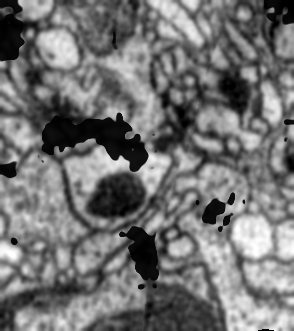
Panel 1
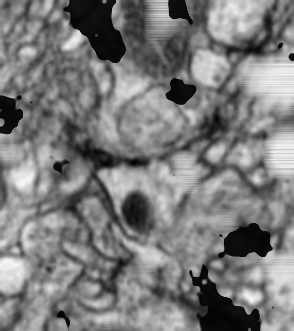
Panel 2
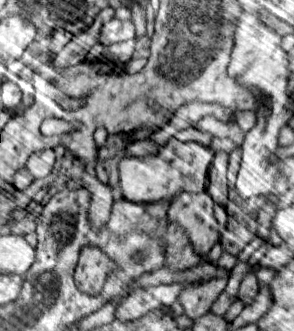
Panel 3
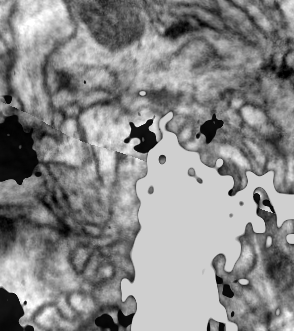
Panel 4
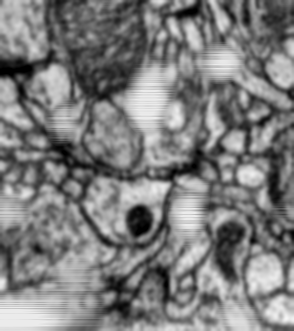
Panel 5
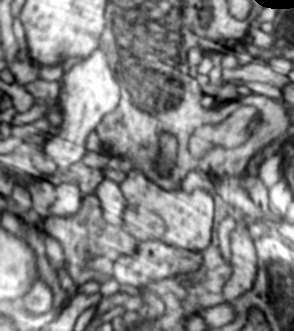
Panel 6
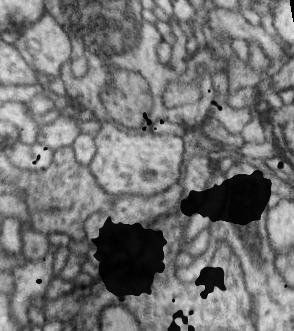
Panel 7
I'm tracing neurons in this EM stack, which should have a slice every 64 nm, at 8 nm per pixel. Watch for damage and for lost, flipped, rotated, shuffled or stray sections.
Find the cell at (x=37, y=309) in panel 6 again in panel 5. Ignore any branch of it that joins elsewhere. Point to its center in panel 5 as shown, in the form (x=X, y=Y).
(x=0, y=282)

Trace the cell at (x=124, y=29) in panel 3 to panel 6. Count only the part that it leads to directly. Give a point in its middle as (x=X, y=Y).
(x=252, y=72)

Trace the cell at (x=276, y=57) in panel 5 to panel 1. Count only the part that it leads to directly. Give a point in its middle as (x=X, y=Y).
(x=291, y=39)

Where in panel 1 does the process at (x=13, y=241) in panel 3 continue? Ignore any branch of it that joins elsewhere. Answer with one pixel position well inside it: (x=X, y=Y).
(x=252, y=235)

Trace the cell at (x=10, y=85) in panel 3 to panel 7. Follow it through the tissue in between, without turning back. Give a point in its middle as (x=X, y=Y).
(x=290, y=75)

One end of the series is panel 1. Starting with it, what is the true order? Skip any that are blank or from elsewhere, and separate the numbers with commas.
1, 2, 5, 7, 6, 4, 3

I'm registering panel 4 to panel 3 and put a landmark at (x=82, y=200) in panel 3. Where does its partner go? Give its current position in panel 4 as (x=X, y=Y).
(x=209, y=151)

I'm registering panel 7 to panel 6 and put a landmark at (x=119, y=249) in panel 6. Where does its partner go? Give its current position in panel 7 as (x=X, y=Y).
(x=88, y=202)

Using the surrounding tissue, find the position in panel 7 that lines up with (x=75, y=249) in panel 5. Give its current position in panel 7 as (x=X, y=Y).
(x=76, y=204)

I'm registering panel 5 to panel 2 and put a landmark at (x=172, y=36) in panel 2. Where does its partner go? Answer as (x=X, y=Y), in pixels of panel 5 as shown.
(x=86, y=53)

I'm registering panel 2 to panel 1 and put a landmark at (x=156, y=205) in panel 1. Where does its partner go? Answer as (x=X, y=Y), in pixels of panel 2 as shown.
(x=113, y=222)

